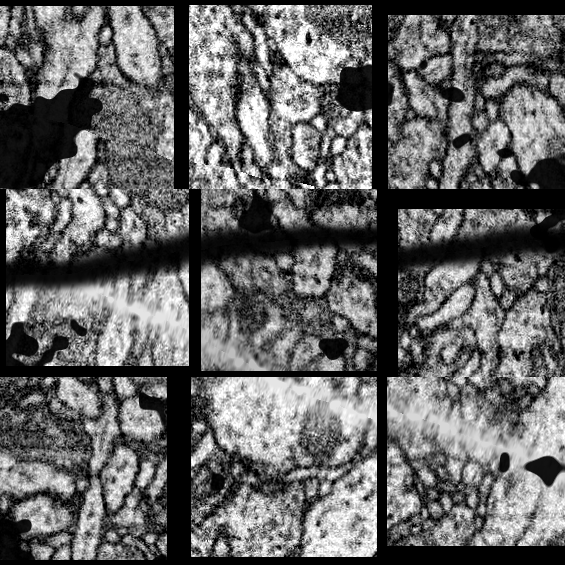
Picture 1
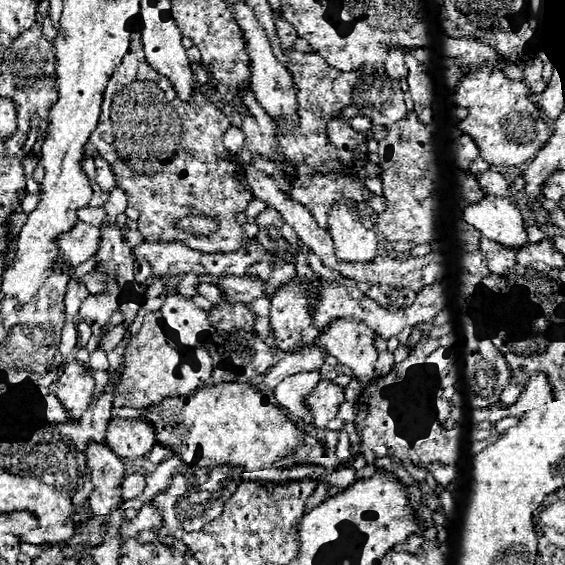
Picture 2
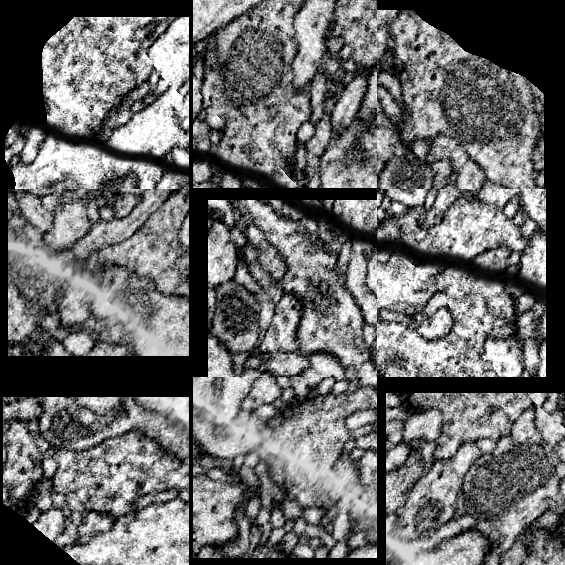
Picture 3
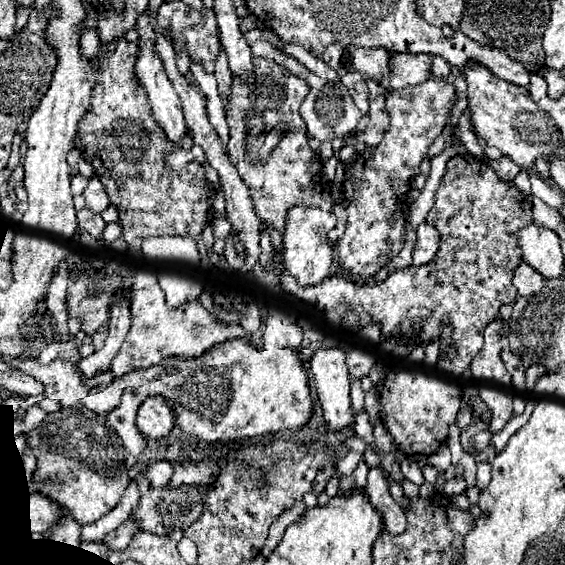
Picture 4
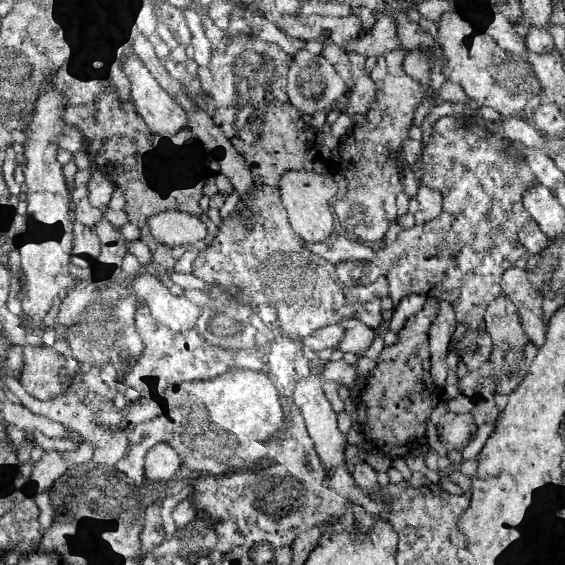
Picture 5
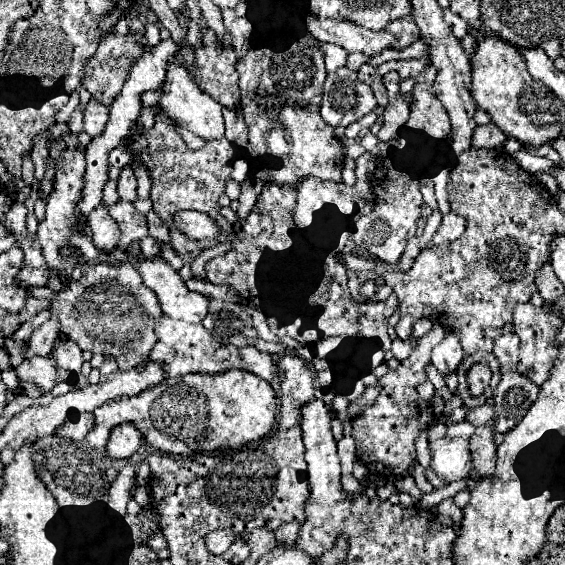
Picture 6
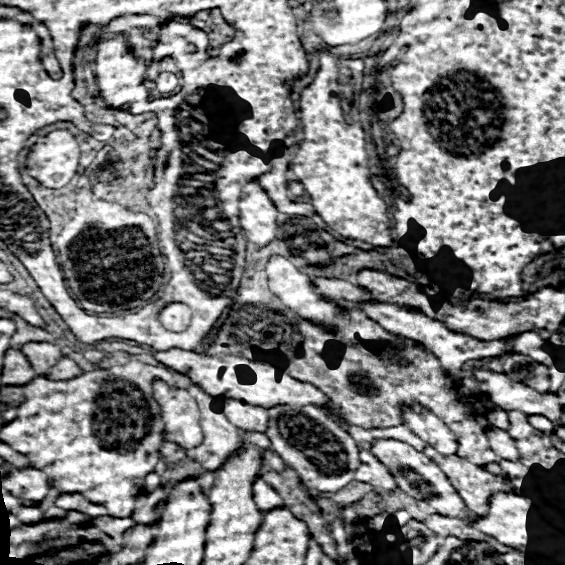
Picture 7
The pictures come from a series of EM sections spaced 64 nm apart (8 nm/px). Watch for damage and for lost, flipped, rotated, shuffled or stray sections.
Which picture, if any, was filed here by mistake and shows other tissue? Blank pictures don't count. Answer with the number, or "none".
7

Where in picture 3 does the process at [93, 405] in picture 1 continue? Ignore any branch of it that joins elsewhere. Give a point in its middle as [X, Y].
[33, 212]

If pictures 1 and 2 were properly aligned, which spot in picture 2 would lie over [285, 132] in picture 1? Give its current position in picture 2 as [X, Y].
[319, 118]

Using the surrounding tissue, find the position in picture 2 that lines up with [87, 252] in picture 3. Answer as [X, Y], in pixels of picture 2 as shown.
[102, 407]

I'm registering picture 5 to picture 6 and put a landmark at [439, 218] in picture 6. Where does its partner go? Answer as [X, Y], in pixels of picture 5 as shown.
[417, 194]

